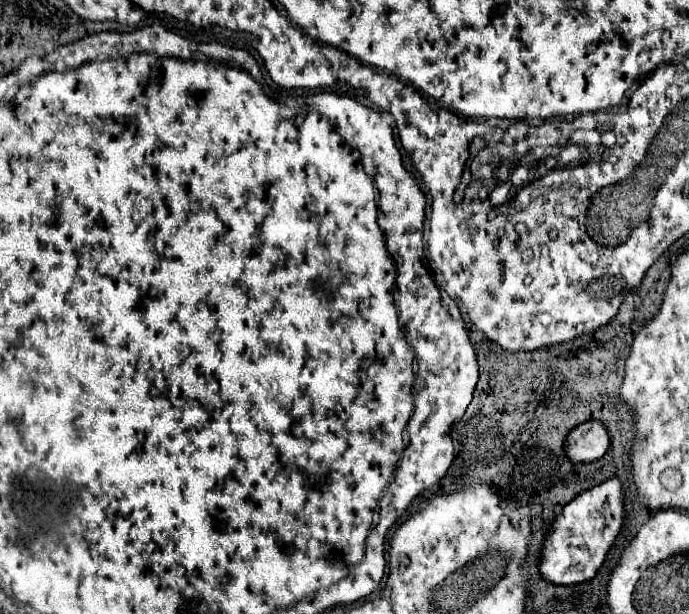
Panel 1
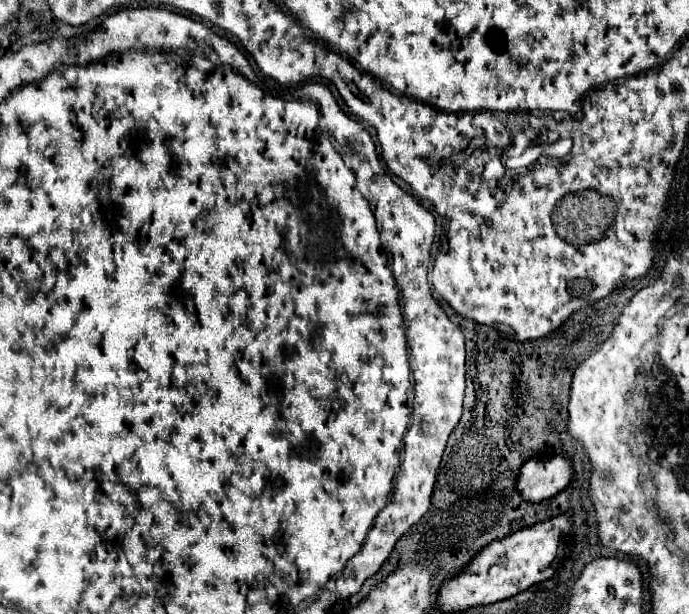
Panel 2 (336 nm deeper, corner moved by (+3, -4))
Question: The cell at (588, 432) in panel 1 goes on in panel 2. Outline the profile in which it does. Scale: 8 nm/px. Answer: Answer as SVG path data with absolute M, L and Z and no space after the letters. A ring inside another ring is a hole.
M563 456L531 458L521 466L515 488L519 488L519 496L523 500L541 502L565 490L571 482L571 476L571 462Z

